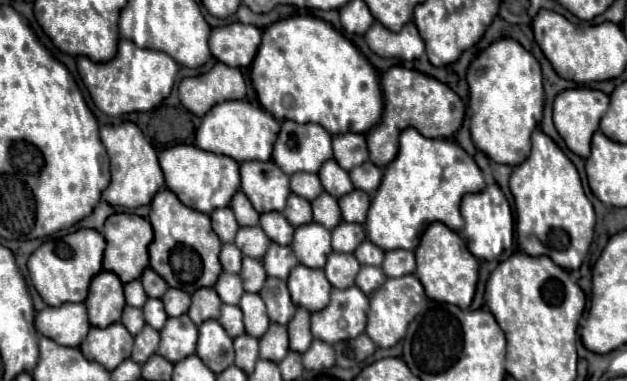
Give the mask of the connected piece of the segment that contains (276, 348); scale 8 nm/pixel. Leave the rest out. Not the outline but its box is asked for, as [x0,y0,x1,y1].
[259,324,289,362]

